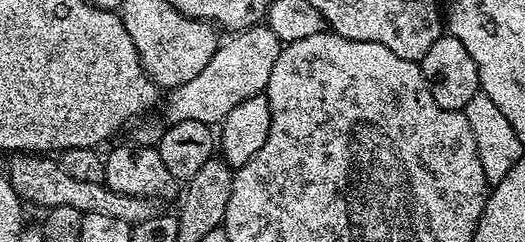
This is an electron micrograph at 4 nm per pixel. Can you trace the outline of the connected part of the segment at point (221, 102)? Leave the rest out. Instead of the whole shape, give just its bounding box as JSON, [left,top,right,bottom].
[133,24,284,147]

